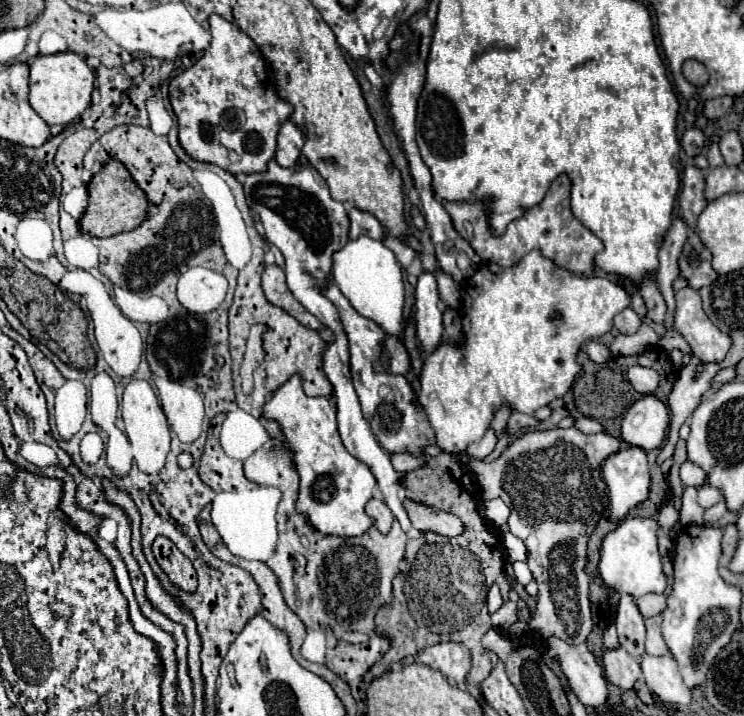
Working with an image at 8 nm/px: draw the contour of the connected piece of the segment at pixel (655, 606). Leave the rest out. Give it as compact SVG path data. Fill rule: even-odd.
M645 594L639 598L639 610L645 618L653 618L665 610L665 596L663 594Z

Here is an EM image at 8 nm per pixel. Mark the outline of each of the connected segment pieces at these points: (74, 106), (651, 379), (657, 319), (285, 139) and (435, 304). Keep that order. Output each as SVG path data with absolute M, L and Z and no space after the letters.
M61 52L51 56L37 56L31 62L31 92L29 102L33 110L51 124L71 124L91 104L91 92L95 88L95 72L89 68L83 56L75 52Z
M631 366L627 372L627 378L639 394L653 394L659 384L659 374L643 366Z
M655 278L641 282L639 292L641 292L641 296L643 296L645 304L647 304L647 310L649 310L647 316L649 316L655 324L661 324L663 318L665 318L665 310L667 310L667 308L665 308L665 300L663 300L659 288L657 288Z
M287 120L281 126L277 136L277 154L275 154L277 164L283 168L293 168L301 156L303 144L305 144L305 138L301 128L295 122Z
M419 272L417 278L417 340L423 344L425 350L431 350L443 336L443 312L439 308L437 280L431 272Z

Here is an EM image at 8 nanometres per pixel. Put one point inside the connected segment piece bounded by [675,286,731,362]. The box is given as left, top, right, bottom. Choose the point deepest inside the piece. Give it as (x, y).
(708, 343)

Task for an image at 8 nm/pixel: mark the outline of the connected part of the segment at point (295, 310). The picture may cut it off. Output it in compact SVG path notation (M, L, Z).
M277 264L265 268L265 272L263 272L263 290L265 290L265 296L271 304L275 304L275 306L283 308L285 312L289 312L291 316L295 316L303 326L313 328L313 330L323 330L325 328L311 312L307 312L303 308L301 302L295 300L295 296L289 292L289 288L285 284L285 272Z

